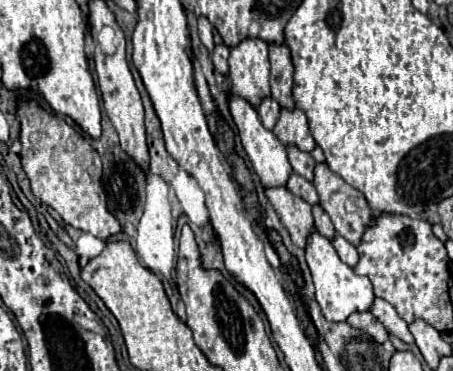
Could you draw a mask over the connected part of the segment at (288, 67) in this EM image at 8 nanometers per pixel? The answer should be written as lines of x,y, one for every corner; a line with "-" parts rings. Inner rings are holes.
270,45
270,85
272,85
272,97
280,103
282,109
292,111
294,99
292,99
292,59
290,49
286,45

